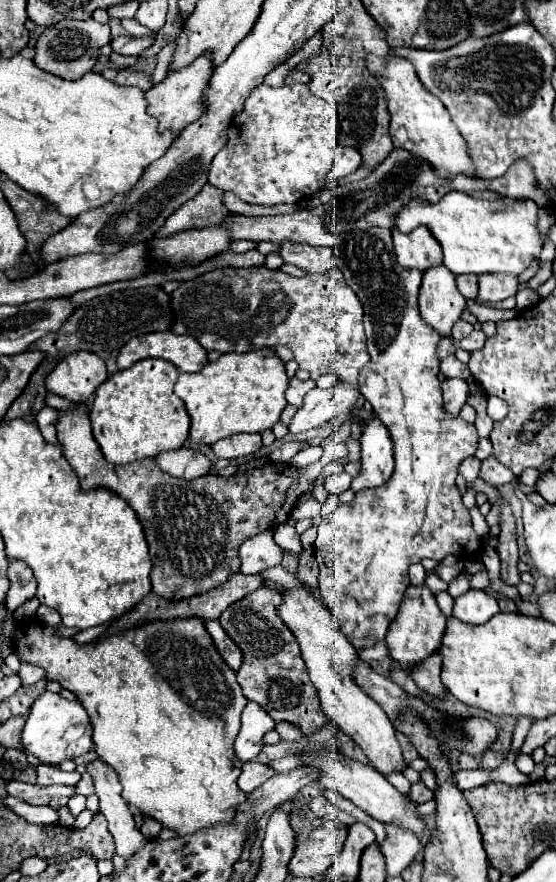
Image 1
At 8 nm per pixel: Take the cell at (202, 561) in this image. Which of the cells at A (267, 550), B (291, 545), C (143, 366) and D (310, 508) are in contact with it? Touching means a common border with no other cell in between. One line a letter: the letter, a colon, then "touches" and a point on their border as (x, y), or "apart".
A: touches (244, 541)
B: touches (282, 522)
C: touches (100, 449)
D: touches (295, 508)

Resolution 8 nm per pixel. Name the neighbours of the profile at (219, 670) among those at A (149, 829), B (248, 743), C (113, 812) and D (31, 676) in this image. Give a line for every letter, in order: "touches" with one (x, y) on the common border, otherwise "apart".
A: touches (155, 819)
B: touches (238, 733)
C: touches (117, 777)
D: touches (36, 666)

